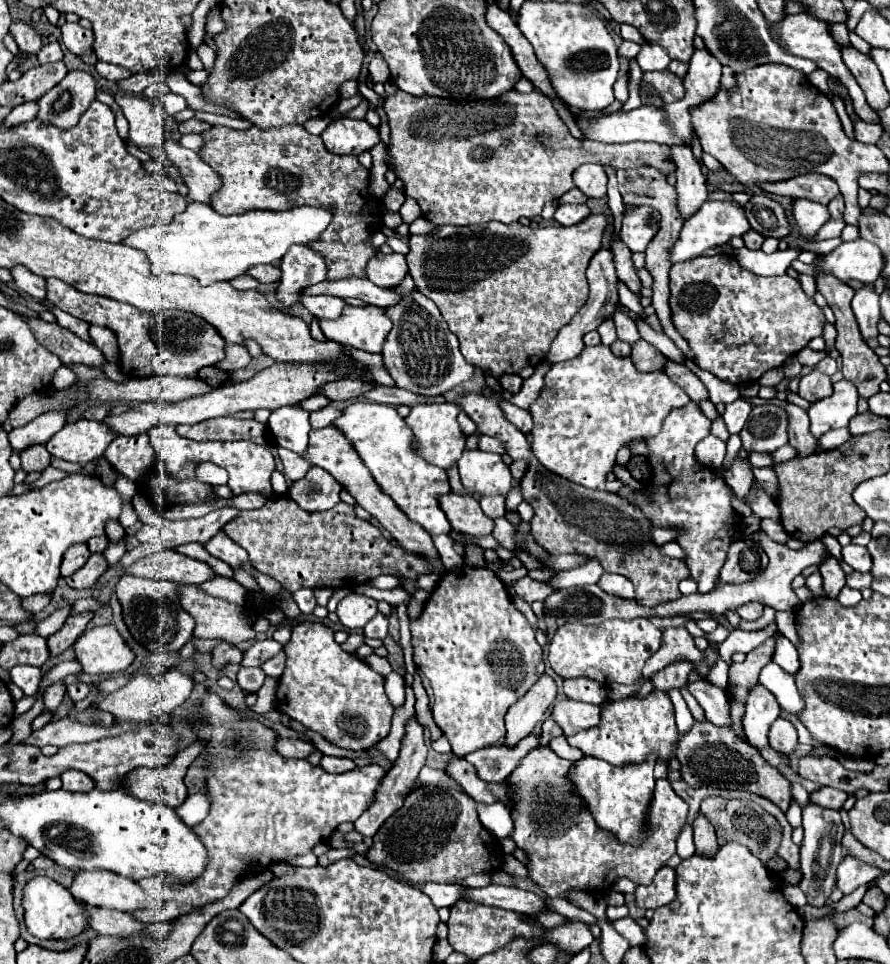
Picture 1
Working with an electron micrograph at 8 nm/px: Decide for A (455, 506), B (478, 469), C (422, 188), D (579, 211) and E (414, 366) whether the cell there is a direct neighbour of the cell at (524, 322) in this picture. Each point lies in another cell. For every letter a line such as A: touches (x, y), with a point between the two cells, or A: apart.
A: apart
B: apart
C: touches (477, 223)
D: touches (573, 224)
E: touches (447, 325)

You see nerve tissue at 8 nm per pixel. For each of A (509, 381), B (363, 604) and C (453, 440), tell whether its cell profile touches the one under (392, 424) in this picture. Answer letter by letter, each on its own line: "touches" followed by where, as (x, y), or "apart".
A: apart
B: apart
C: touches (418, 454)

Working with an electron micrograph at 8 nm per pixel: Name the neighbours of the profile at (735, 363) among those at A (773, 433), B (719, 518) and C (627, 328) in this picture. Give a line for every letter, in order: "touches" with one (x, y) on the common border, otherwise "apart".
A: apart
B: apart
C: apart

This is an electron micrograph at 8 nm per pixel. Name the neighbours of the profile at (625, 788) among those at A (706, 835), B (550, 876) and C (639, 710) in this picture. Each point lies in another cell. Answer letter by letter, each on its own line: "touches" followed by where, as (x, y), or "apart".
A: apart
B: touches (603, 828)
C: touches (623, 764)

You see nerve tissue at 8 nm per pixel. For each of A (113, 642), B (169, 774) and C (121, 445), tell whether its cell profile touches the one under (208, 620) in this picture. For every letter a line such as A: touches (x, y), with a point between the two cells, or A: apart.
A: apart
B: apart
C: apart

